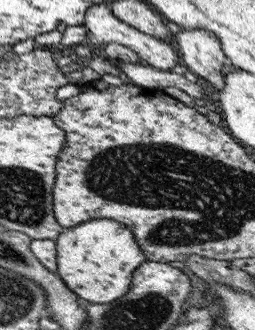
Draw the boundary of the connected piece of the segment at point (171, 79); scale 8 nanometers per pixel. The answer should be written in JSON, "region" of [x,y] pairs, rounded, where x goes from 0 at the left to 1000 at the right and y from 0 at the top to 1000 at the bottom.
{"region":[[[471,185],[463,194],[451,194],[451,188],[439,188],[439,194],[447,194],[451,203],[471,212],[471,218],[478,218],[478,224],[490,224],[494,236],[506,236],[525,258],[573,264],[584,270],[612,270],[612,261],[635,270],[651,261],[682,261],[682,267],[698,267],[706,279],[737,285],[737,291],[745,291],[753,300],[784,297],[804,303],[800,276],[776,264],[776,255],[725,239],[722,227],[690,224],[675,215],[631,215],[596,203],[573,203],[573,194],[561,194],[557,188],[478,191],[478,185]]]}

